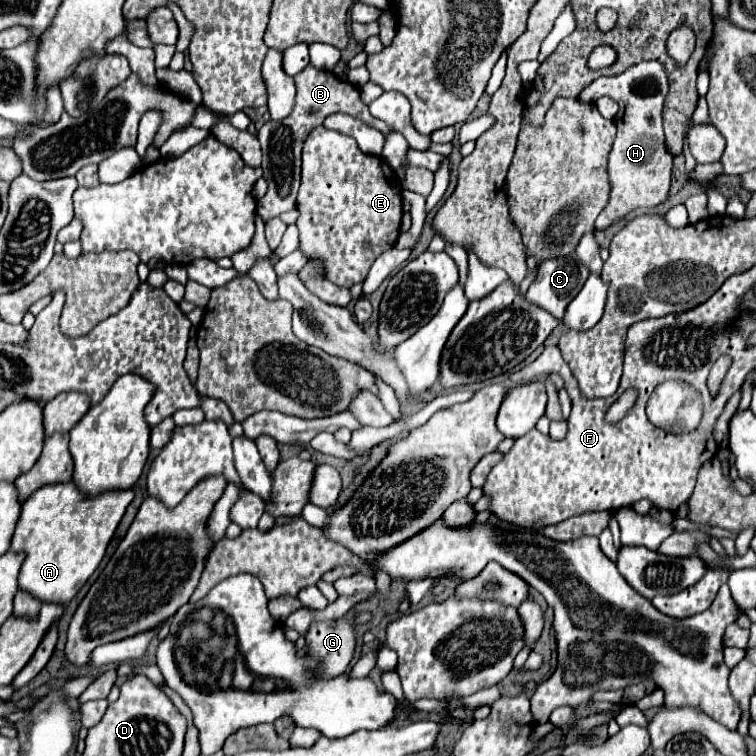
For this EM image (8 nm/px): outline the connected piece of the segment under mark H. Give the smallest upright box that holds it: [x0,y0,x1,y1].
[578,61,673,229]

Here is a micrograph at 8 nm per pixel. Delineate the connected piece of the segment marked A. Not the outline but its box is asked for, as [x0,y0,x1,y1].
[11,481,133,605]

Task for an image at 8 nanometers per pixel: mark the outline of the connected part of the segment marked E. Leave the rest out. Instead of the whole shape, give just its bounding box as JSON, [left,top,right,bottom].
[297,127,403,287]

